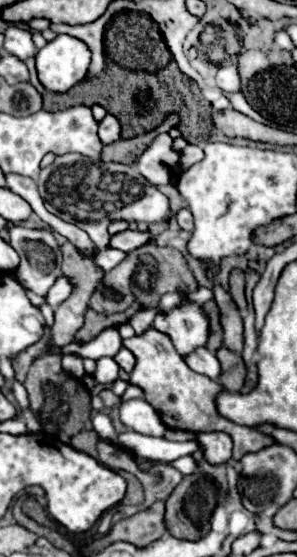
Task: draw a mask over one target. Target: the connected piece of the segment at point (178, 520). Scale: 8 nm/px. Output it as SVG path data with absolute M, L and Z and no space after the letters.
M194 473L194 475L186 475L178 485L176 489L170 493L170 497L166 499L166 513L164 513L164 523L166 523L166 529L172 537L176 539L186 539L186 541L198 541L200 539L200 531L194 527L194 523L184 515L182 511L182 499L184 499L184 493L190 489L190 485L198 479L200 475Z

